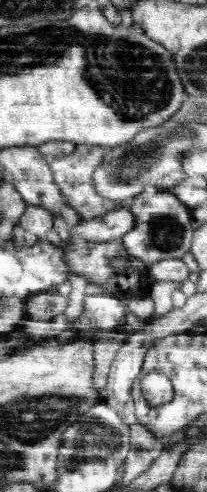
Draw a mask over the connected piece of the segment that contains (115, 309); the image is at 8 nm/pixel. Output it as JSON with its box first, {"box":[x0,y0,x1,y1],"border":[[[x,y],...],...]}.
{"box":[82,294,126,332],"border":[[[108,294],[87,295],[83,299],[82,315],[90,319],[94,328],[104,332],[116,329],[126,310],[122,300]]]}

